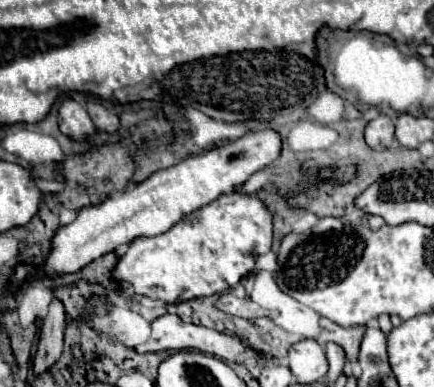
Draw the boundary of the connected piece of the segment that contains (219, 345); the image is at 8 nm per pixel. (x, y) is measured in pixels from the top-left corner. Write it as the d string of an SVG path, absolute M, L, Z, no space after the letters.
M165 314L161 318L157 318L151 324L151 336L149 336L149 340L145 344L137 346L135 350L139 354L145 354L145 352L161 352L161 350L197 350L197 352L205 352L205 354L219 356L219 358L229 360L229 362L241 362L247 356L257 356L241 338L227 336L227 334L221 334L217 330L209 330L209 328L203 328L203 326L185 324L175 314Z

